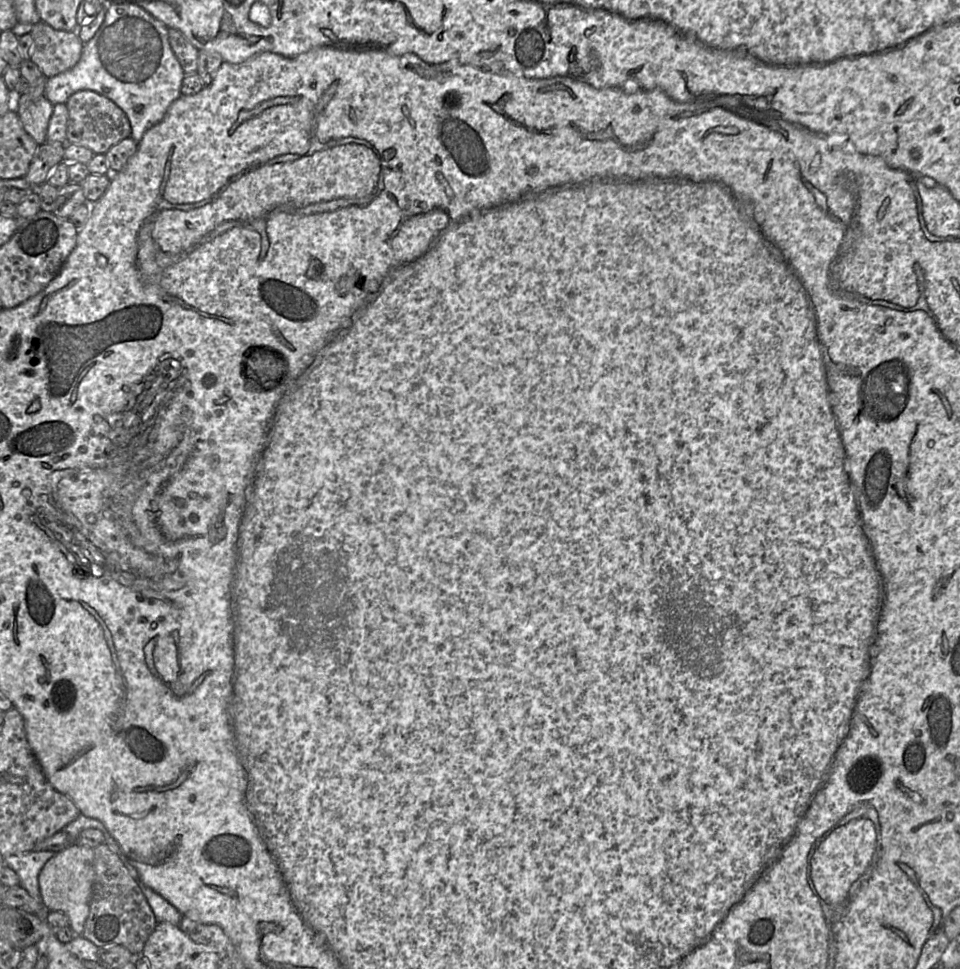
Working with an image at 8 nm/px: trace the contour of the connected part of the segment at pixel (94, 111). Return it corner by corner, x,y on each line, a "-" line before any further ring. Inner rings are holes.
90,90
72,94
65,103
68,110
66,128
67,144
75,144
90,149
94,154
106,153
110,147
130,137
130,122
123,112
109,98

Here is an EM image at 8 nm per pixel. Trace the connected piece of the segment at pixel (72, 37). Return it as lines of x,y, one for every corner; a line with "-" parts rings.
44,22
33,24
30,60
46,78
74,67
80,60
83,44
76,31
56,30

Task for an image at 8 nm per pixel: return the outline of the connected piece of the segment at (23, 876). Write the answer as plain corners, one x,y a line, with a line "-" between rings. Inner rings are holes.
31,851
22,855
9,855
5,857
5,865
11,868
20,880
20,886
29,895
42,904
39,890
38,876
46,864
57,852
53,851

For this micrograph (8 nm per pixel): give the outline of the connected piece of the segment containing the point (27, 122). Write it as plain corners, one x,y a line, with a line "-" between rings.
42,96
30,103
24,110
16,111
21,125
38,145
47,141
46,133
53,106

